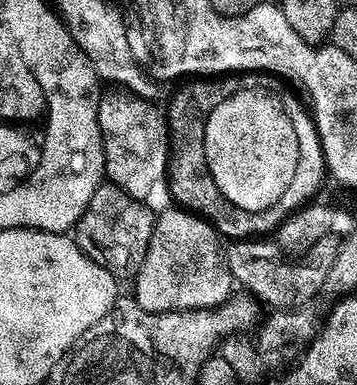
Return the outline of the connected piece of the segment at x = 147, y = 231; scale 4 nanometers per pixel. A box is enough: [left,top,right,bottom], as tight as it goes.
[72,183,156,279]

